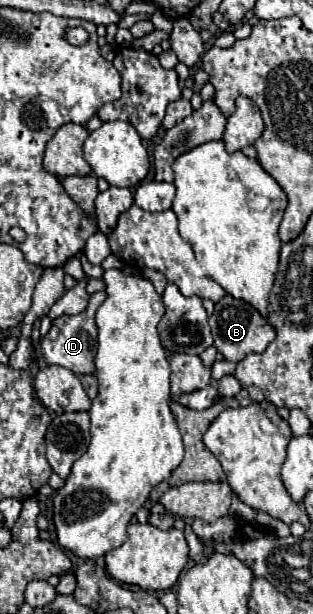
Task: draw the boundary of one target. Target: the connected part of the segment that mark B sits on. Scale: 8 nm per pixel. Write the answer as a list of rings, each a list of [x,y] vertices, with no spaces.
[[[224,295],[222,301],[214,305],[214,311],[208,317],[208,323],[214,337],[214,347],[232,363],[242,361],[250,353],[262,353],[276,337],[276,331],[252,305],[248,305],[246,301],[238,301],[230,295]]]

